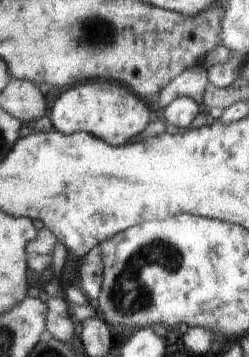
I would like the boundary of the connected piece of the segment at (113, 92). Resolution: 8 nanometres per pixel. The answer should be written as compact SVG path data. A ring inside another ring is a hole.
M98 80L70 86L56 99L48 116L53 123L52 129L60 133L70 135L86 132L102 138L102 141L109 142L111 146L128 143L132 137L140 135L150 121L150 111L144 105L144 100L140 101L120 85Z

